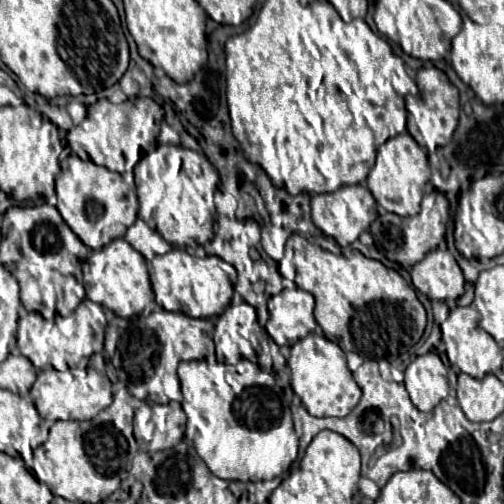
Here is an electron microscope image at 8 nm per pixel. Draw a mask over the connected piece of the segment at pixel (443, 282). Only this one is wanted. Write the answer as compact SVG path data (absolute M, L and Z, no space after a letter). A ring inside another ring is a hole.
M431 250L411 268L413 286L431 300L457 300L465 278L457 260L447 250Z

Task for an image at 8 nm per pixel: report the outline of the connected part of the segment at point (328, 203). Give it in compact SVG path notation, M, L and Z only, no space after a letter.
M341 186L331 194L315 194L311 198L311 218L325 236L335 238L341 246L353 244L361 232L365 232L377 218L377 202L365 186Z

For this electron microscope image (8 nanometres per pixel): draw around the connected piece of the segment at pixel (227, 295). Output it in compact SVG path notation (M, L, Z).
M173 248L171 252L151 260L149 276L157 304L169 312L183 312L191 318L219 316L229 306L233 296L233 284L221 270L217 256L197 258L184 249Z

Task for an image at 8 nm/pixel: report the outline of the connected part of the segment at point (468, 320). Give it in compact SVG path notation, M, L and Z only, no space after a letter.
M473 306L465 308L453 308L449 312L449 318L441 324L442 342L447 348L449 362L456 366L462 373L469 374L473 378L483 378L487 374L493 374L501 368L503 356L497 346L497 342L479 326L479 316Z

